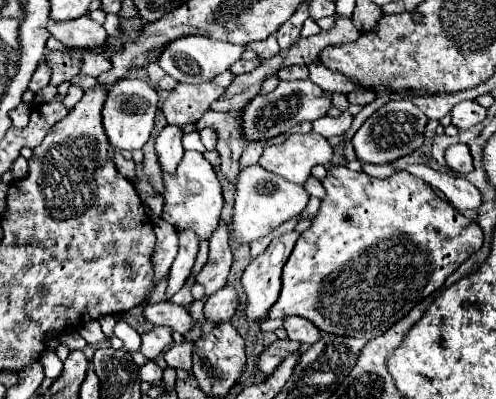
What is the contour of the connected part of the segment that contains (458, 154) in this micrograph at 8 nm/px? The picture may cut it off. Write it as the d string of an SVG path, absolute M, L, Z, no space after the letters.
M455 144L445 152L447 166L451 170L457 170L461 176L469 174L473 170L473 158L469 154L469 148L465 144Z

